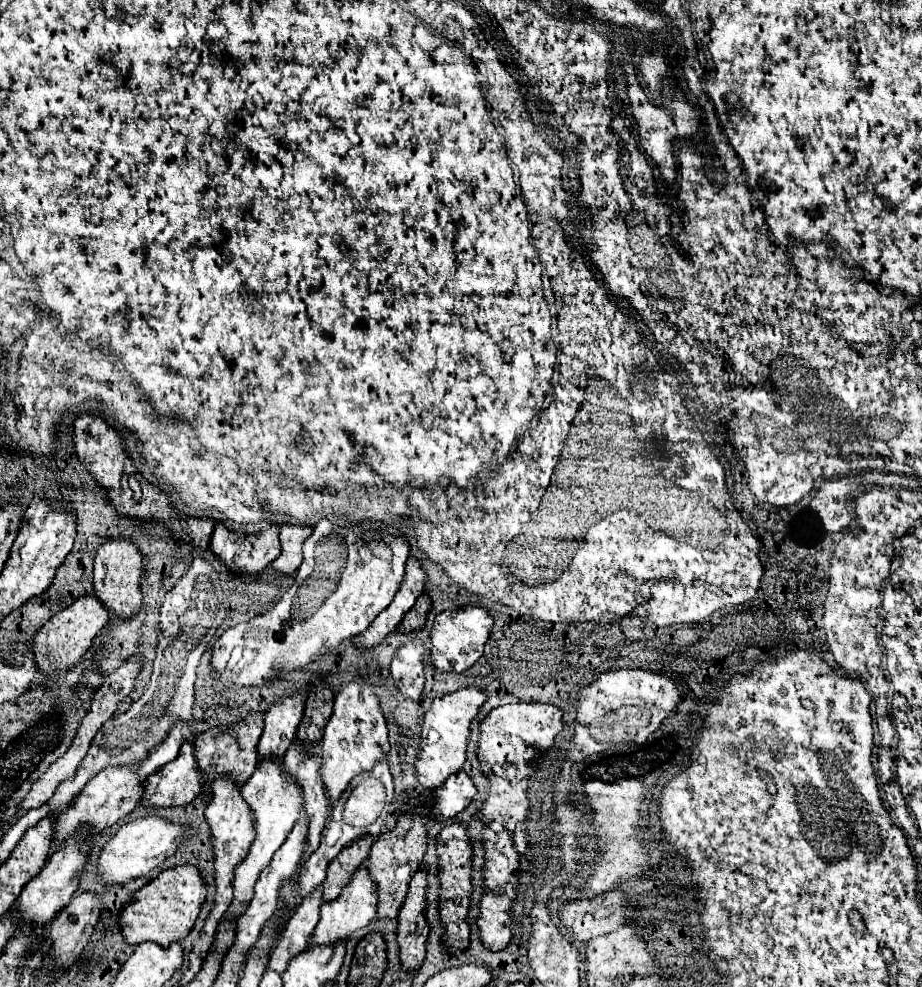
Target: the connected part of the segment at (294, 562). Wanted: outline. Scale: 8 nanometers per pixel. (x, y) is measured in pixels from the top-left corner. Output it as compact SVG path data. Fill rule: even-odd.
M282 524L280 526L280 542L282 542L282 554L272 562L272 568L282 574L292 574L302 564L302 544L306 536L310 536L312 528L308 524L300 526L304 532L304 538L294 538L294 524Z

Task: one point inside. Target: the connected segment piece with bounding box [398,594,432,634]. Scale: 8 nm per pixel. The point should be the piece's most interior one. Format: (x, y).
(415, 619)

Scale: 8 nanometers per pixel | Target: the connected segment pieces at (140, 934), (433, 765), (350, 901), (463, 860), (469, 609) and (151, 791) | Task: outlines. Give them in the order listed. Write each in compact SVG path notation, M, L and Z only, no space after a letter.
M182 864L160 872L152 882L140 888L122 908L120 924L126 942L134 946L140 942L156 942L160 946L168 946L170 942L184 940L192 930L202 904L206 902L206 890L208 886L204 882L204 874L196 866Z
M460 688L452 694L446 694L444 698L436 698L432 702L432 708L424 714L422 724L422 740L420 740L420 756L416 760L418 770L418 782L432 790L442 786L442 782L460 772L464 760L466 760L466 746L470 736L470 724L478 716L480 706L486 702L486 694L482 688Z
M362 864L352 874L350 882L342 888L336 900L322 904L322 918L312 934L312 942L334 942L334 938L350 938L352 932L364 928L370 920L376 918L376 884L370 870Z
M448 824L438 834L438 858L440 858L440 918L446 926L446 946L460 954L470 944L470 924L466 920L470 908L472 888L472 840L468 838L466 824Z
M466 606L466 608L452 608L436 616L434 626L430 630L432 648L430 648L430 660L436 668L448 670L448 672L464 672L470 668L484 650L484 644L490 638L494 618L488 614L488 610L480 606Z
M184 742L178 758L168 762L150 776L146 782L146 806L170 806L170 804L188 804L202 792L202 770L196 762L194 744Z

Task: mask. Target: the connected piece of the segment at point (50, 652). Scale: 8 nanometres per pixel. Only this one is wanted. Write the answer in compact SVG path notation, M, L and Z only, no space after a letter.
M82 596L72 606L58 612L44 626L40 626L34 634L32 650L34 650L36 664L42 670L42 674L46 674L48 680L52 680L50 678L52 670L66 670L66 668L78 664L80 658L90 648L92 638L98 636L98 632L108 624L108 620L110 620L110 610L102 602L98 602L98 598Z

